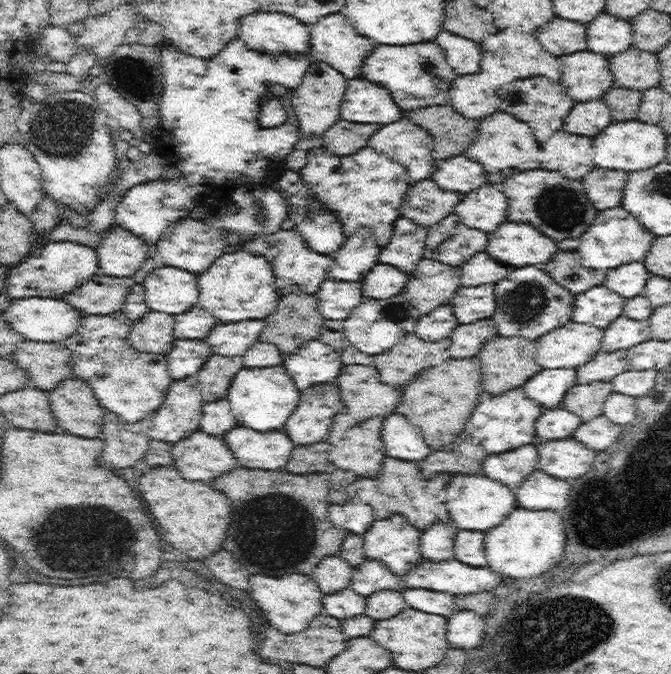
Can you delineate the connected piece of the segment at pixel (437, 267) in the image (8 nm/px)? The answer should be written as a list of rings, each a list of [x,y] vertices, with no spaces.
[[[424,258],[418,264],[416,270],[410,273],[408,284],[402,289],[401,294],[412,303],[412,306],[418,310],[421,317],[426,316],[426,314],[439,309],[440,306],[451,304],[458,289],[461,287],[461,276],[462,271],[458,267]]]

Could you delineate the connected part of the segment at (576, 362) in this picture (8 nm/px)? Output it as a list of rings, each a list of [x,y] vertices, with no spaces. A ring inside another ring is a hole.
[[[567,322],[535,340],[534,360],[543,369],[577,369],[602,351],[604,332],[601,327]]]

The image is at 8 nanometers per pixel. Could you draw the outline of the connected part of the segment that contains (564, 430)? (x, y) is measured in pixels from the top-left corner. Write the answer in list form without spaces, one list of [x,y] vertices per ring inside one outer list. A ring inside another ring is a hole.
[[[564,407],[558,410],[545,409],[536,423],[536,434],[543,444],[566,440],[573,436],[582,423],[580,416]]]

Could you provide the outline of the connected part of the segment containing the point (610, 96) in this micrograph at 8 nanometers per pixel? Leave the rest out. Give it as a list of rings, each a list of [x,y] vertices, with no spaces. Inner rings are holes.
[[[614,86],[602,100],[608,106],[614,122],[636,120],[644,98],[644,91]]]

